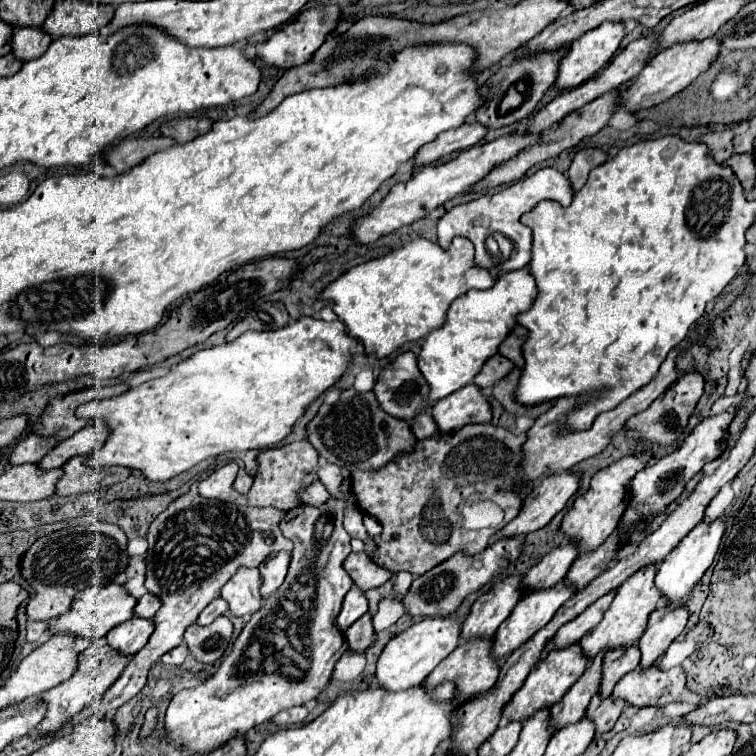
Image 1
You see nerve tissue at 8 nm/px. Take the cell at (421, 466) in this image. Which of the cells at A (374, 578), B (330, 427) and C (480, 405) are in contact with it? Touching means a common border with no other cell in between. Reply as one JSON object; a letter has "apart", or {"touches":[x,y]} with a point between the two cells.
{"A":{"touches":[382,566]},"B":{"touches":[386,463]},"C":{"touches":[464,425]}}

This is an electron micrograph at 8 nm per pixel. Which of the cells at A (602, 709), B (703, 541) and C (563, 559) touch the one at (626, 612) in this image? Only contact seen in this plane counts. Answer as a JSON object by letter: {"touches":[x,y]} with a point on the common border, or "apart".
{"A":"apart","B":{"touches":[658,589]},"C":"apart"}

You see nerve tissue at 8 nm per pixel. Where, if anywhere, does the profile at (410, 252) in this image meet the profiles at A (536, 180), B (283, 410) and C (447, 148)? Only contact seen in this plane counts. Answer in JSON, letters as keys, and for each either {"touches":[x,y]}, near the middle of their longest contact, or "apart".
{"A":{"touches":[474,252]},"B":{"touches":[346,330]},"C":"apart"}

